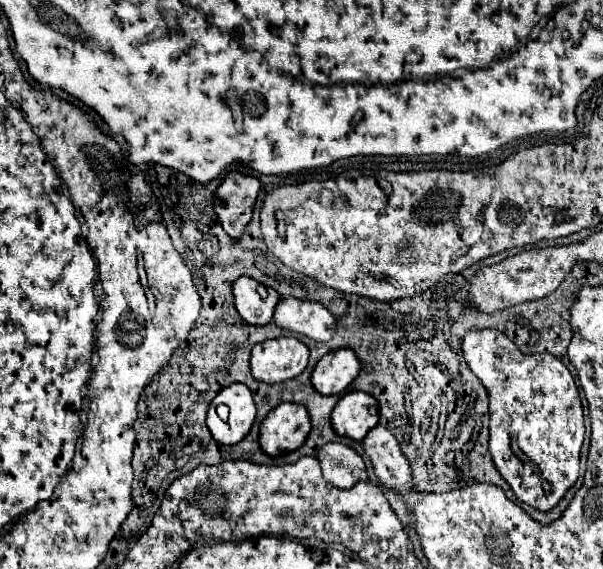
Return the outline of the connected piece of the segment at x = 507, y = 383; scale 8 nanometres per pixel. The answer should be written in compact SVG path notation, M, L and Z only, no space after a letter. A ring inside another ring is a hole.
M497 329L467 331L461 349L469 369L487 387L491 397L489 453L495 467L511 485L519 501L535 509L549 511L561 501L579 475L579 451L585 427L583 407L573 375L549 353L521 355L515 343ZM523 365L527 365L527 369L523 369ZM521 395L529 395L529 399L521 403Z

